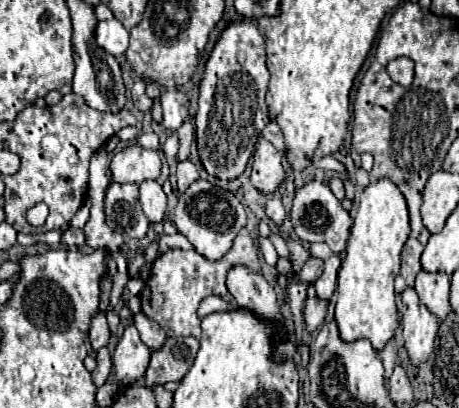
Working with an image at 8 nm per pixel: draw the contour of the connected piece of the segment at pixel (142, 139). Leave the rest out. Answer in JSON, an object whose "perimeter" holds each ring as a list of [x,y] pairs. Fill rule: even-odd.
{"perimeter":[[[149,131],[149,133],[141,133],[137,137],[137,145],[145,147],[145,149],[159,149],[159,135]]]}

